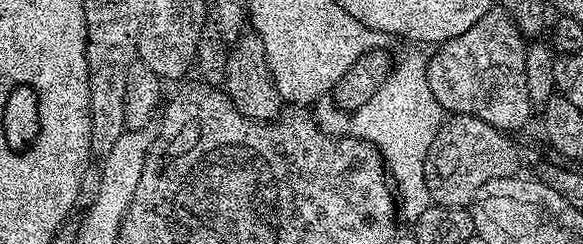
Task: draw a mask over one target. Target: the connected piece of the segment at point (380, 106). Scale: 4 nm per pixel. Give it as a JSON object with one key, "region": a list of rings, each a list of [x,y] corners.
{"region":[[[411,51],[403,55],[399,60],[394,60],[393,66],[387,72],[387,80],[365,101],[365,105],[358,107],[350,116],[350,134],[357,139],[363,139],[371,146],[379,150],[379,156],[383,158],[383,166],[393,184],[393,194],[397,204],[397,215],[407,225],[413,225],[425,213],[425,209],[432,206],[429,185],[425,185],[425,157],[429,153],[429,145],[433,145],[433,137],[439,132],[445,118],[443,106],[433,97],[433,89],[429,89],[427,81],[427,59],[419,56],[417,52]]]}

